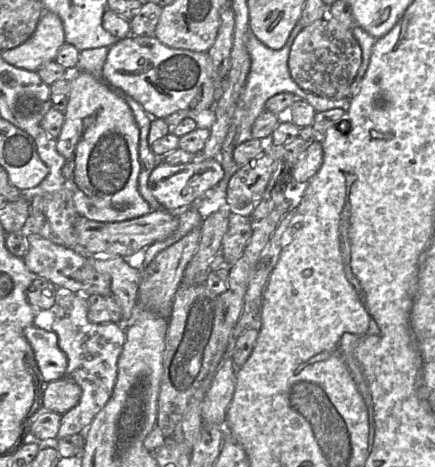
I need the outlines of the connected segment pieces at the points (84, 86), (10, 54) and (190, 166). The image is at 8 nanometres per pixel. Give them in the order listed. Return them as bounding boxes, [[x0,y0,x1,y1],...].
[[56,72,151,222],[1,11,65,72],[149,157,224,212]]

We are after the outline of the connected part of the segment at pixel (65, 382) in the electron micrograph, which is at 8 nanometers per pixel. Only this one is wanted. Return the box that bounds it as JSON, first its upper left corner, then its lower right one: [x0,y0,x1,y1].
[42,377,81,416]

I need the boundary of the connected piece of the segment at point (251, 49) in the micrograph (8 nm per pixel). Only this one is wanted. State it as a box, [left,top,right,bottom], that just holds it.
[235,22,349,123]

